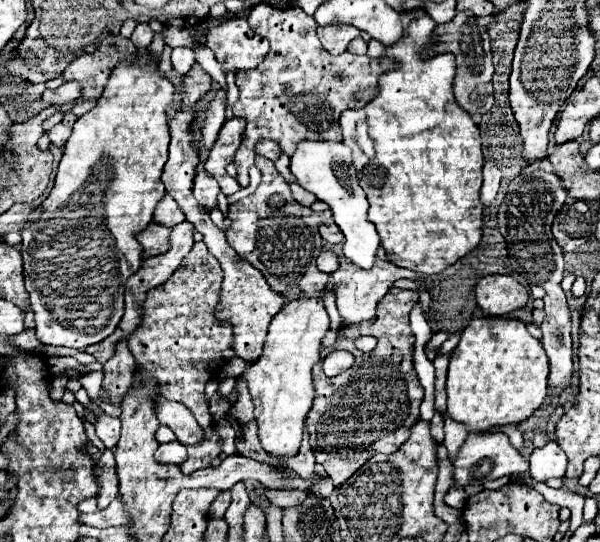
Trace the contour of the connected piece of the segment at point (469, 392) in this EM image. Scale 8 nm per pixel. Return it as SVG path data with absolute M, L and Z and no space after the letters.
M473 317L461 333L447 372L447 413L453 421L463 423L467 431L487 433L501 425L519 425L529 419L547 397L549 361L543 345L529 335L525 323L507 317Z

